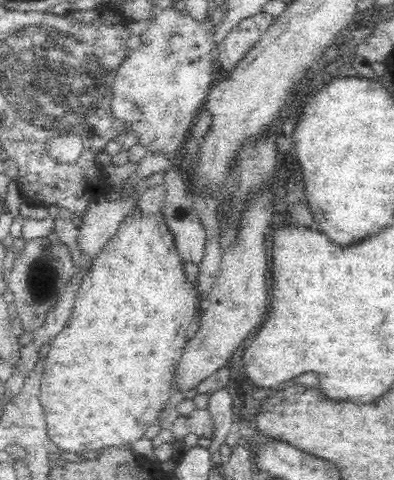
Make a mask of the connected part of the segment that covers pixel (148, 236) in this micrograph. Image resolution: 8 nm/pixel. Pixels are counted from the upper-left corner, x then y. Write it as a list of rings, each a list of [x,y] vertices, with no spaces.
[[[137,201],[132,208],[121,218],[118,223],[115,235],[107,241],[105,248],[94,260],[89,271],[81,275],[79,287],[74,291],[73,307],[69,311],[69,319],[58,331],[55,339],[49,345],[47,356],[43,359],[43,371],[41,373],[41,385],[39,399],[42,405],[44,420],[46,421],[46,434],[54,447],[65,451],[88,452],[97,451],[102,447],[109,447],[113,444],[128,444],[140,439],[147,431],[147,428],[158,421],[159,413],[162,413],[164,404],[171,395],[171,383],[173,383],[173,369],[181,357],[184,345],[188,340],[188,325],[195,315],[195,297],[193,283],[187,278],[184,271],[184,260],[178,253],[176,237],[172,233],[167,216],[161,210],[156,212],[145,212]]]

